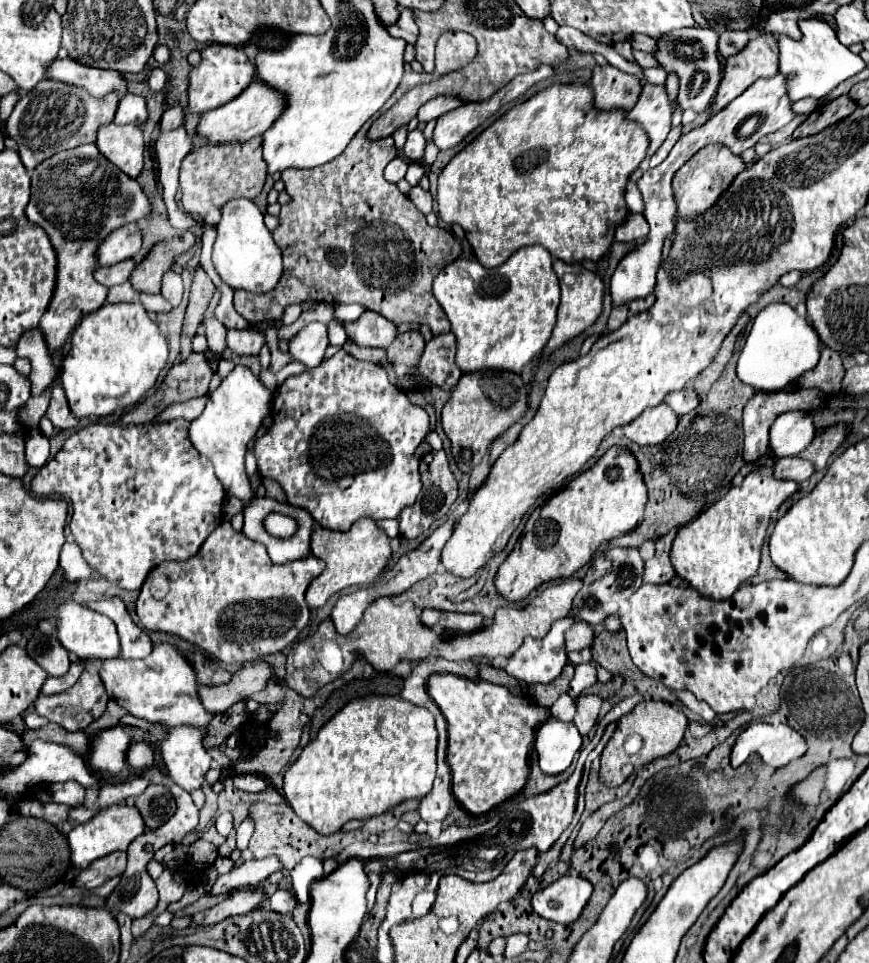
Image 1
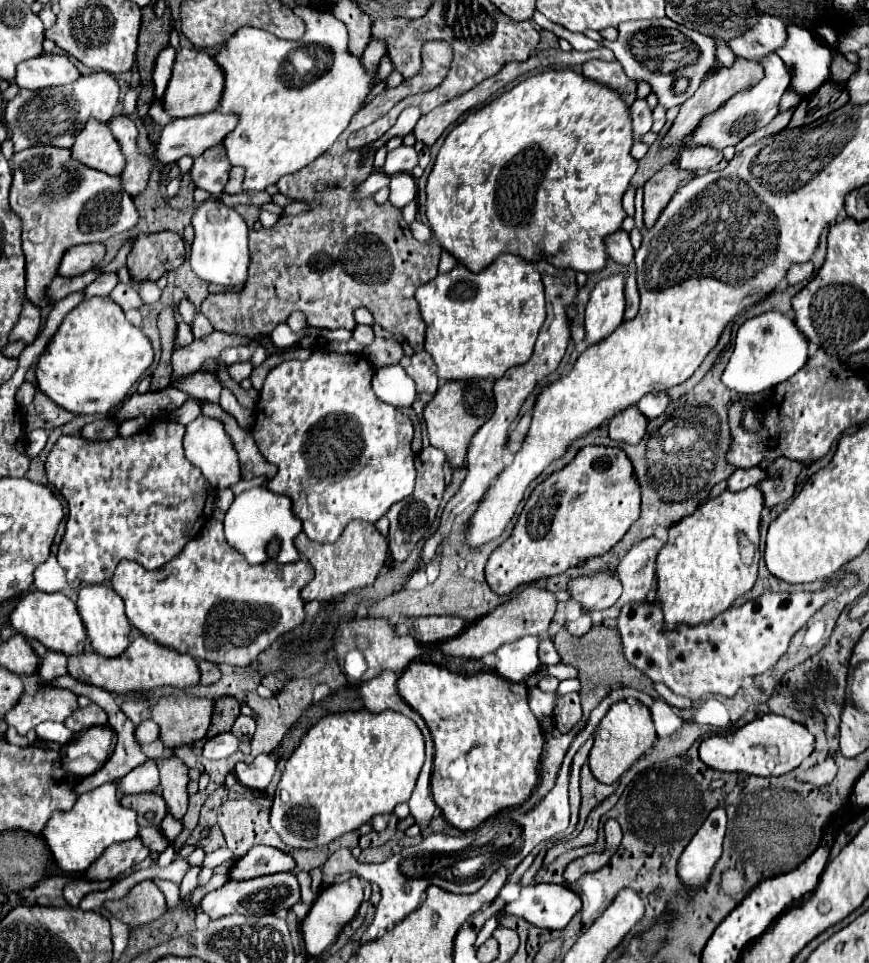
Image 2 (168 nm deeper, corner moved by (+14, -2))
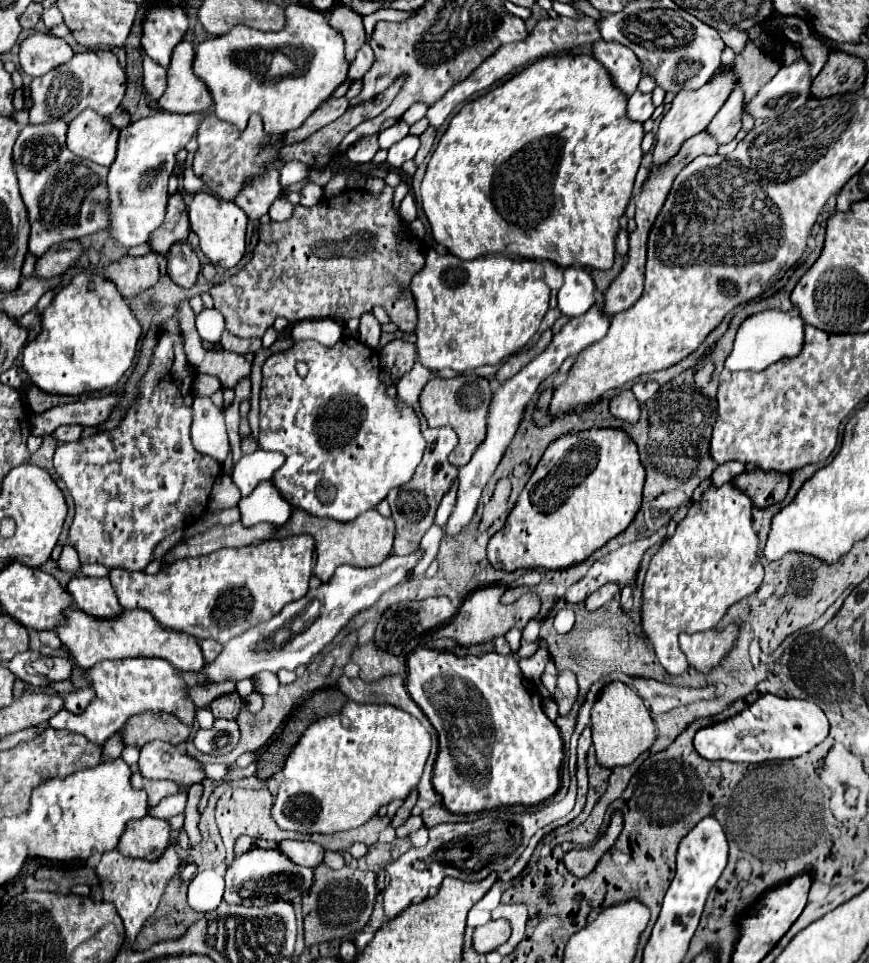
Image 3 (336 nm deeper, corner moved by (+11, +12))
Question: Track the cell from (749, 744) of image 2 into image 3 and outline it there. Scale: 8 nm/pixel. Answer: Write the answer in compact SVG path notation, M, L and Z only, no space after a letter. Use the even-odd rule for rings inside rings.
M764 694L734 718L702 728L694 736L694 748L702 758L710 762L728 760L728 762L756 764L756 762L778 760L778 758L780 760L798 758L810 752L826 736L828 736L828 718L816 702Z

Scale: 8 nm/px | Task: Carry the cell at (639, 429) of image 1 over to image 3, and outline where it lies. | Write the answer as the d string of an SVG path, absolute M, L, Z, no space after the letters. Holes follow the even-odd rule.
M626 390L626 392L620 392L618 396L614 396L610 400L610 414L614 418L636 424L636 420L640 418L640 406L638 406L634 394L630 390Z

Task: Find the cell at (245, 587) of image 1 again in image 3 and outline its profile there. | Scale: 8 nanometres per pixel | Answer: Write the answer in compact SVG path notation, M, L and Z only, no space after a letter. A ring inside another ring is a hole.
M298 534L244 548L220 548L208 556L178 560L158 574L114 568L110 582L122 608L148 610L164 628L186 632L196 640L214 638L226 644L248 628L270 620L284 604L306 596L314 564L314 546L312 536Z

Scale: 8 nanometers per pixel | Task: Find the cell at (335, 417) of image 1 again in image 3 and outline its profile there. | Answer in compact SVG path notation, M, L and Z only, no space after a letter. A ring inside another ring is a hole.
M342 338L332 348L324 348L318 342L300 342L266 360L260 390L260 448L286 456L284 466L276 472L272 482L280 496L294 508L302 508L318 518L328 516L340 522L352 522L366 510L376 508L392 488L412 478L422 460L426 440L414 410L396 404L396 398L388 398L386 386L380 382L378 374L378 354L356 338ZM298 362L308 366L306 376L298 374Z

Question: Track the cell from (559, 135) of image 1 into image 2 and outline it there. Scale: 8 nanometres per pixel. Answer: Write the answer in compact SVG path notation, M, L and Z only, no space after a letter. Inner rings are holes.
M549 70L543 74L535 74L535 76L519 82L509 92L503 92L499 98L495 98L487 106L483 106L481 110L469 114L461 124L457 124L447 134L447 138L437 154L435 166L429 174L429 180L427 180L427 220L433 230L433 236L447 252L451 252L471 272L481 272L499 254L505 254L505 252L517 254L533 264L539 260L549 260L557 268L573 268L575 272L587 272L587 274L599 272L607 260L603 238L607 234L617 232L625 218L621 198L623 198L623 194L629 186L629 180L633 178L635 168L637 168L637 162L631 156L631 146L633 146L633 134L631 134L629 108L625 106L625 102L621 100L621 96L615 90L601 86L581 74L575 74L573 70Z

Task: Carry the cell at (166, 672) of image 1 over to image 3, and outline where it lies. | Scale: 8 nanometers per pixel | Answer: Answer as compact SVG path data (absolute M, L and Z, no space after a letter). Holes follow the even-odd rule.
M68 608L68 612L64 612L64 624L60 624L56 632L80 668L92 668L102 660L128 656L168 656L168 662L182 672L198 672L200 666L204 666L202 650L192 636L162 628L156 618L144 610L122 610L114 618L98 620L78 608Z

